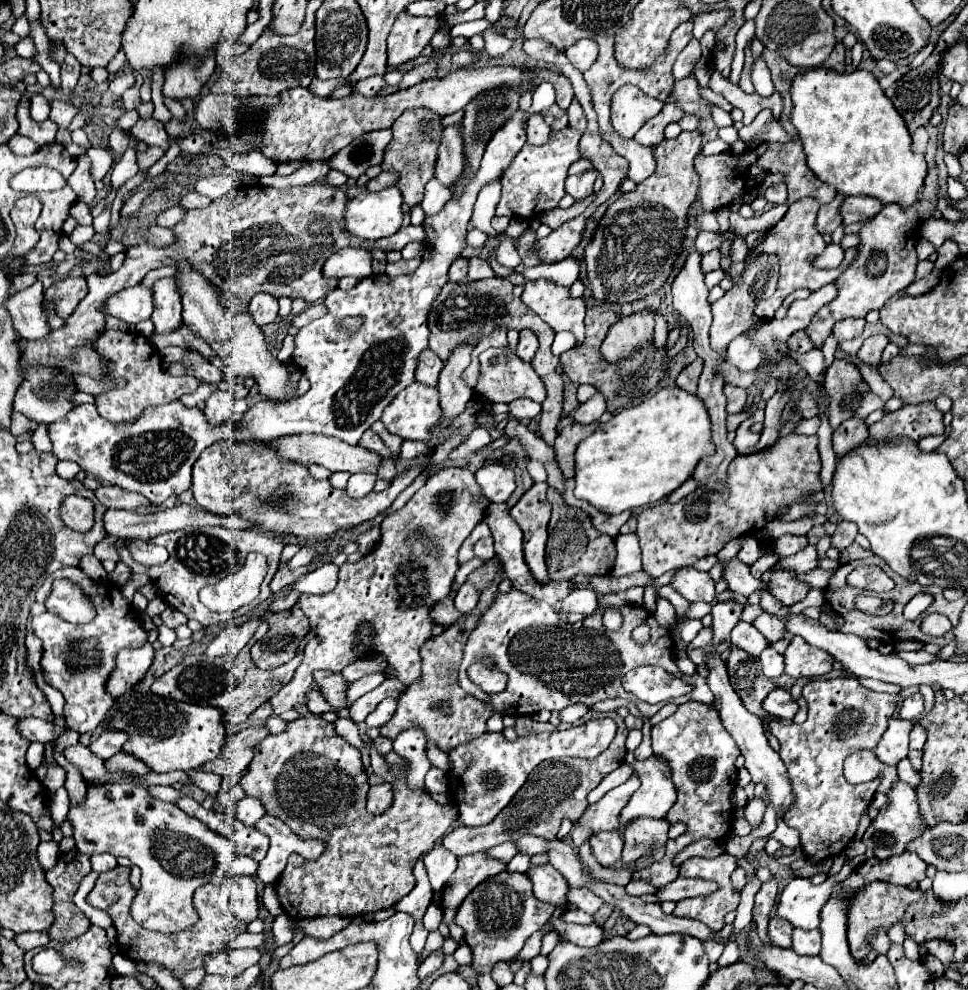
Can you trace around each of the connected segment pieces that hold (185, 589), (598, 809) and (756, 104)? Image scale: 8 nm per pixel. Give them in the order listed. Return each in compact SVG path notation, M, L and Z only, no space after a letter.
M203 526L203 528L185 528L185 530L177 530L177 532L167 532L167 534L159 534L153 538L155 544L161 544L169 550L169 560L165 564L159 566L143 566L139 562L133 560L131 552L123 546L119 550L121 560L133 570L133 572L145 572L149 574L149 578L153 580L153 584L157 586L159 596L173 608L177 608L179 612L183 612L187 618L193 618L197 622L201 622L203 626L211 626L217 624L221 620L229 620L231 614L217 614L211 612L209 608L205 608L199 602L199 590L207 584L215 584L219 582L223 576L239 570L245 564L245 558L249 552L263 552L267 562L269 562L269 572L265 578L265 584L271 582L273 574L279 568L279 560L281 560L281 550L285 546L283 540L275 538L275 536L267 536L261 530L253 528L247 532L239 532L239 530L231 530L231 528L221 528L221 526Z
M633 774L627 782L621 786L609 790L597 804L591 804L585 814L579 818L579 826L589 826L593 832L601 830L619 830L619 812L633 796L633 790L637 790L641 784L639 776Z
M717 72L711 74L709 88L713 92L721 94L733 108L738 108L743 112L743 123L745 125L750 124L763 108L769 108L775 116L779 116L781 108L783 108L781 96L777 92L769 98L761 98L757 94L745 94L739 86L731 84L727 78L721 78L721 74L717 74Z

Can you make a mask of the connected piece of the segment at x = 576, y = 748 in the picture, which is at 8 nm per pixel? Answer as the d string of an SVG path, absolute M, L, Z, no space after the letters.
M611 718L589 720L581 726L573 726L561 732L529 732L517 736L517 740L507 740L503 734L485 732L479 738L467 740L449 752L451 768L447 772L449 798L459 810L459 820L465 826L489 824L515 796L515 792L525 784L529 772L543 760L553 760L561 756L573 758L597 758L613 740L615 724Z

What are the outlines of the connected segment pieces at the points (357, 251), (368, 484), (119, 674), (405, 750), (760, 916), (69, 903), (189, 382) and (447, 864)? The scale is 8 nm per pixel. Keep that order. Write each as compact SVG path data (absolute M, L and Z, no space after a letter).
M341 248L325 262L325 276L329 278L345 278L355 276L357 280L367 278L371 274L373 256L365 248Z
M353 474L349 478L349 484L347 484L349 496L353 496L353 498L365 496L367 492L373 490L375 480L377 480L377 474Z
M145 644L143 648L123 648L115 656L115 668L109 674L109 680L105 684L105 690L119 698L127 690L131 690L149 670L153 662L153 646Z
M412 727L401 732L393 742L393 750L399 756L405 756L411 762L409 784L413 788L421 790L425 774L431 768L431 762L425 756L425 752L427 752L427 736L425 736L425 732L418 727Z
M775 878L767 884L761 886L761 890L755 894L755 906L753 906L753 920L757 924L757 934L761 938L763 944L771 944L769 936L767 936L767 926L769 926L769 912L775 904L775 896L777 896L777 882Z
M77 850L61 854L57 864L51 870L47 870L47 882L53 886L53 914L55 914L55 922L53 922L53 928L49 928L49 936L57 942L71 942L71 940L79 938L81 934L85 934L91 926L89 920L85 918L85 914L79 912L79 908L75 908L75 904L73 904L73 894L77 892L81 878L89 872L91 872L89 856L79 854Z
M105 330L97 342L97 354L109 362L113 362L111 372L107 374L109 380L123 378L125 386L111 388L95 396L97 412L109 422L125 422L139 416L149 406L159 406L171 400L179 400L183 394L193 392L199 382L191 376L171 376L163 370L163 362L159 352L151 346L151 342L139 332L119 332L119 330Z
M435 846L433 850L429 850L423 856L423 862L429 872L429 882L431 882L433 890L441 890L457 868L457 858L443 846Z

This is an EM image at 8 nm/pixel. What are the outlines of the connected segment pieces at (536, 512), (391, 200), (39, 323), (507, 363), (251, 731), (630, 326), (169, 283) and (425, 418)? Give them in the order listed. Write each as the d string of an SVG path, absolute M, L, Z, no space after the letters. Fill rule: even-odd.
M533 484L523 498L511 508L513 520L523 530L523 548L525 562L531 568L537 582L547 582L545 566L545 542L547 542L547 524L551 518L551 504L547 502L547 484Z
M385 188L381 192L359 192L345 206L345 228L353 236L365 240L379 240L393 236L401 228L401 192L399 188Z
M35 282L27 290L15 292L7 299L6 308L10 313L13 327L23 338L39 338L51 332L41 304L43 304L41 282Z
M509 346L507 348L489 348L485 352L479 354L479 364L481 364L481 372L479 372L479 380L475 384L475 392L485 396L489 402L513 402L517 398L531 398L535 402L543 402L545 400L545 386L541 382L541 378L537 376L537 372L533 370L531 364L523 362ZM489 356L497 356L497 366L489 366Z
M259 726L259 728L245 728L245 730L229 736L221 754L217 758L205 762L199 770L213 772L219 776L243 774L255 756L257 742L261 742L267 734L269 734L269 730L265 726Z
M647 310L623 316L613 326L613 330L609 330L607 340L601 344L603 358L611 362L627 358L631 352L635 352L637 346L653 340L653 326L655 326L653 314Z
M161 278L155 282L153 290L153 314L151 320L155 324L157 334L167 334L169 330L181 324L181 298L177 296L177 286L173 278Z
M415 382L413 386L405 388L403 392L399 392L395 396L393 404L389 404L389 408L385 408L381 422L385 424L385 428L391 434L401 436L403 440L421 440L421 442L431 442L433 446L439 446L445 440L431 438L431 430L441 424L441 418L443 418L443 410L441 410L441 404L439 404L439 392L437 392L437 388L431 388L427 384Z

